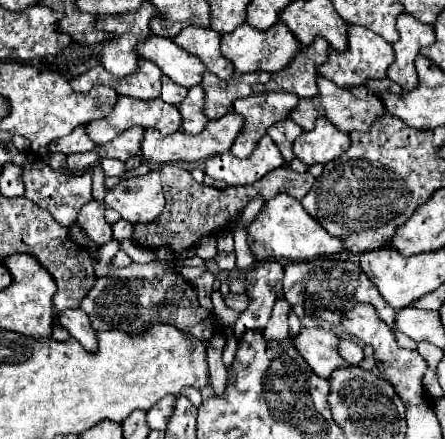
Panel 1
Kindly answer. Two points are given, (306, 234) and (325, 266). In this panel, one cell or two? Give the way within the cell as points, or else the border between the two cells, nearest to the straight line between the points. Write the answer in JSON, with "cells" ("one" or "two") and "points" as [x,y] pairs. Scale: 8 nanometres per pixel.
{"cells":"two","points":[[292,262],[311,262],[314,258],[316,258],[316,256],[331,256]]}

